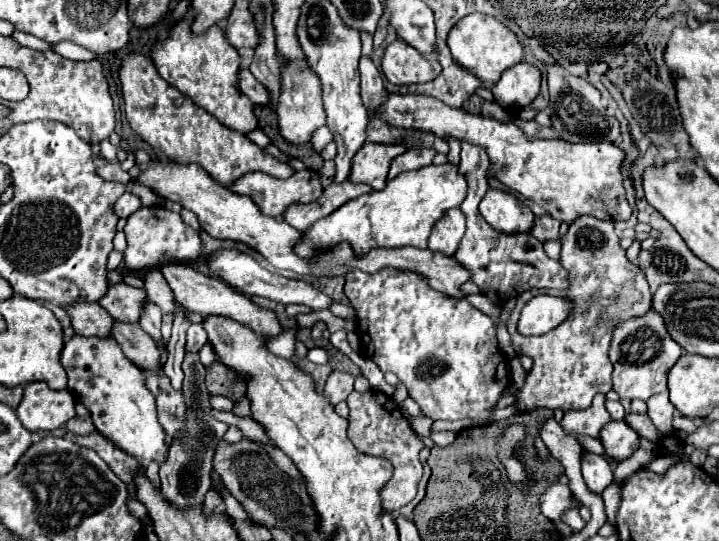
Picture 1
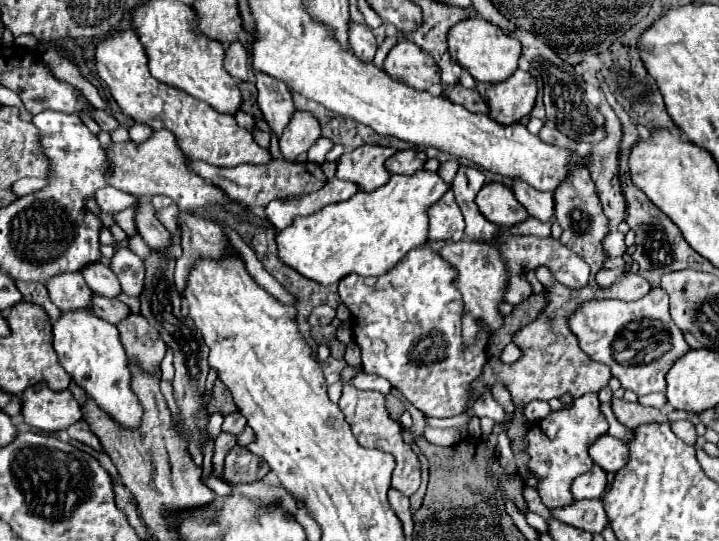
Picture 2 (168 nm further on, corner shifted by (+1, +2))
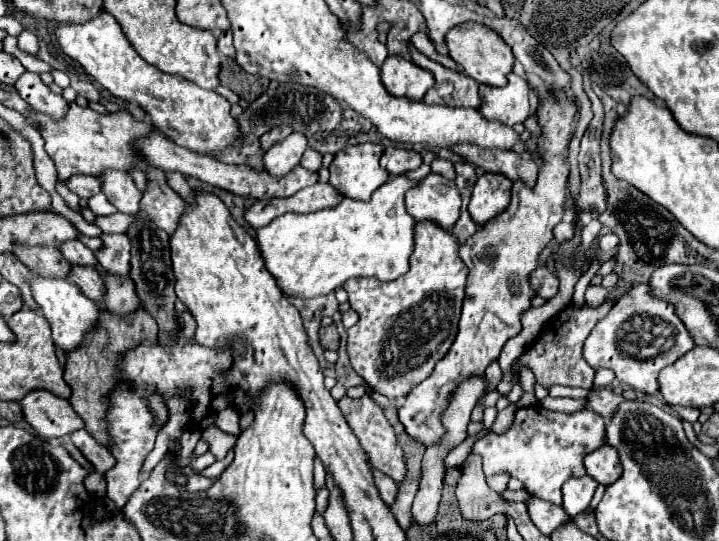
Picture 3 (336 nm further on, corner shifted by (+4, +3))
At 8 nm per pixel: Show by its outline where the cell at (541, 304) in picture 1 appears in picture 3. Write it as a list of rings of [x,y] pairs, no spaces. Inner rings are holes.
[[[636,284],[630,292],[620,296],[620,300],[612,306],[606,318],[602,318],[590,332],[590,336],[584,342],[584,358],[592,368],[610,368],[614,370],[616,378],[644,394],[658,392],[658,374],[662,368],[674,364],[680,356],[684,356],[688,350],[694,348],[694,342],[690,334],[686,332],[680,318],[674,314],[672,304],[656,298],[650,294],[650,288],[646,284]]]

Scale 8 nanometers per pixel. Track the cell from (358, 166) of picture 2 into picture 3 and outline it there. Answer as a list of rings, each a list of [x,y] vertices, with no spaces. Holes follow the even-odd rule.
[[[372,142],[336,152],[330,164],[330,184],[348,198],[368,200],[372,192],[390,178],[378,164],[382,152],[384,146]]]

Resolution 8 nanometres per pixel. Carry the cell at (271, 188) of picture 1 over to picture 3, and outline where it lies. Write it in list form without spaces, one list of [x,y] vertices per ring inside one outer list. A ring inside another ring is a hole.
[[[158,130],[152,132],[152,136],[148,136],[148,140],[144,140],[144,144],[140,144],[140,148],[144,148],[144,154],[148,156],[148,160],[152,160],[152,164],[156,164],[156,168],[164,170],[164,172],[180,172],[184,176],[192,176],[198,178],[210,186],[222,188],[226,192],[232,192],[236,196],[242,198],[252,198],[252,200],[264,200],[264,198],[286,198],[296,194],[298,190],[312,186],[318,182],[318,172],[306,170],[302,166],[296,166],[294,170],[290,170],[286,176],[276,178],[272,174],[268,174],[266,170],[254,170],[250,166],[232,166],[232,164],[224,164],[220,160],[216,160],[214,156],[204,156],[204,154],[194,154],[190,150],[184,150],[176,144],[172,144],[172,140],[168,140],[164,134],[160,134]]]

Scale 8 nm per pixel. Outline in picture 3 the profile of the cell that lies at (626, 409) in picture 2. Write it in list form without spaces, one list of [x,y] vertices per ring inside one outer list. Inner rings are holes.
[[[594,388],[588,394],[588,410],[594,410],[596,414],[600,414],[602,418],[610,420],[612,412],[618,410],[618,406],[622,404],[622,396],[614,394],[610,388]]]

